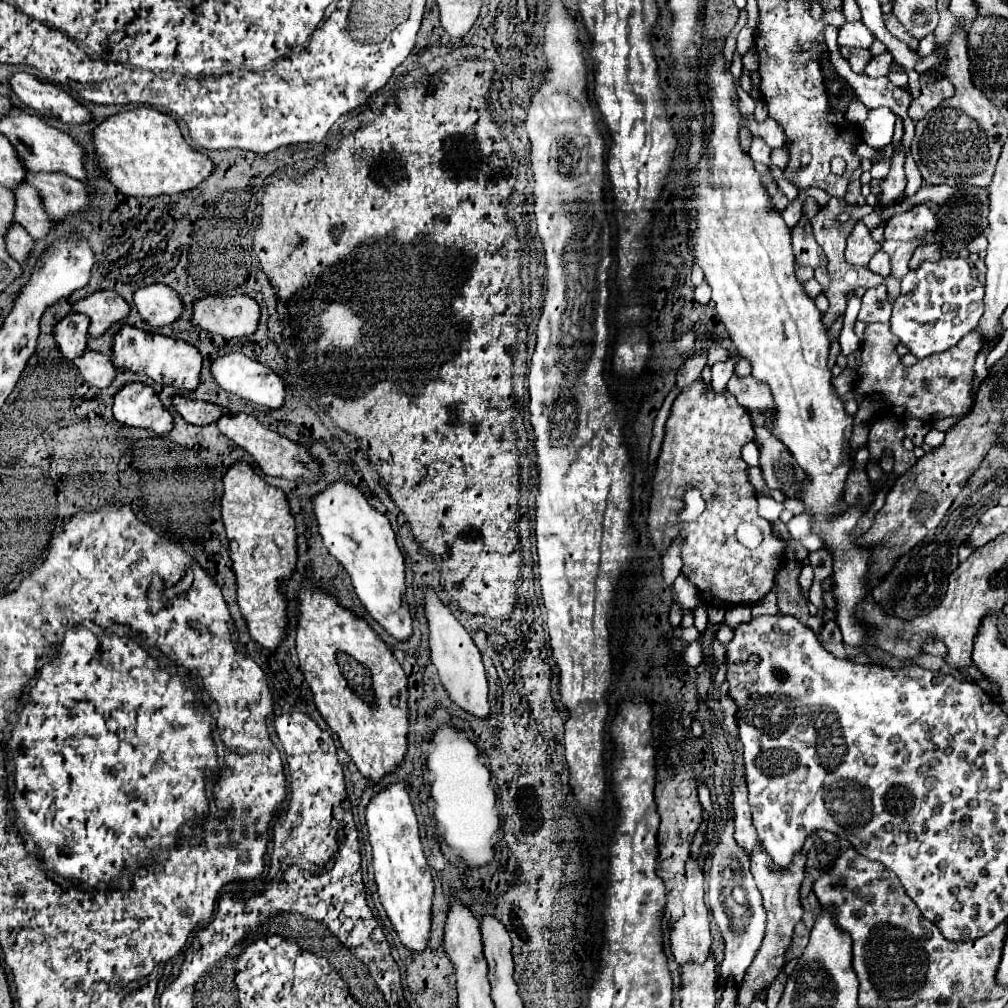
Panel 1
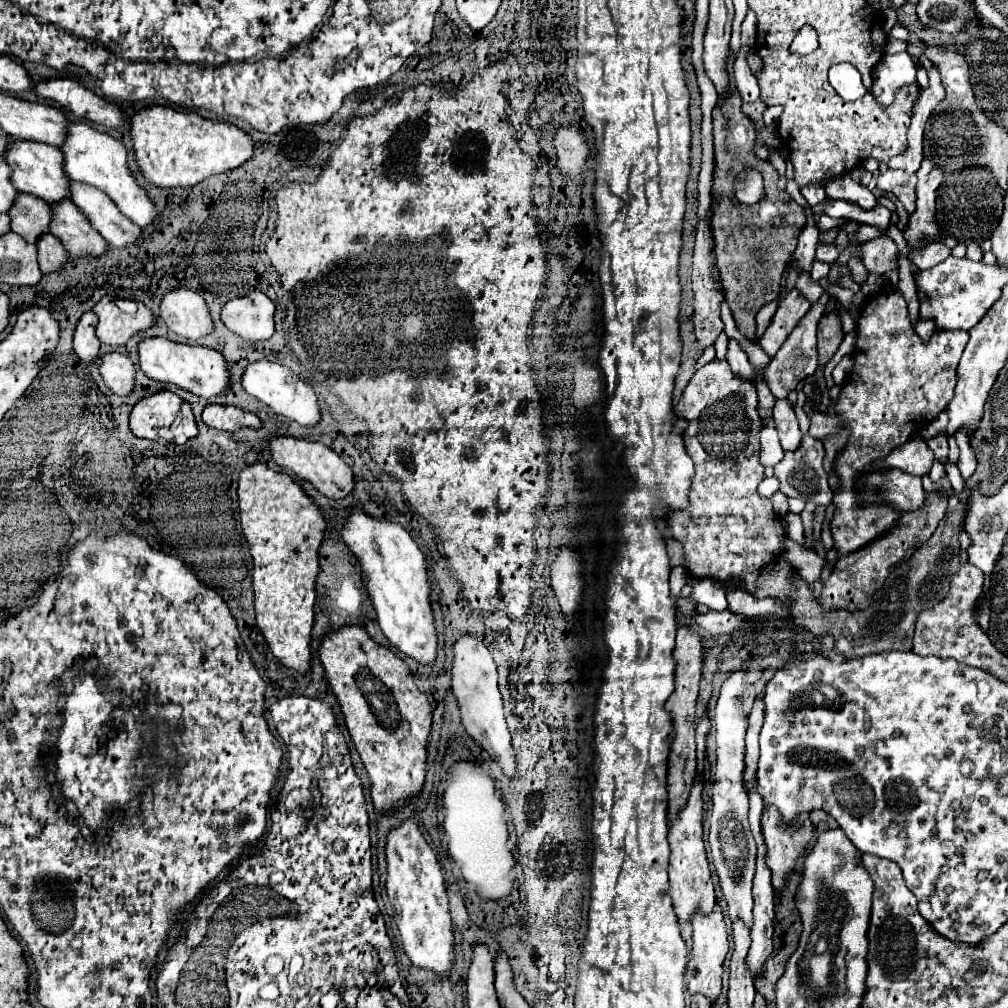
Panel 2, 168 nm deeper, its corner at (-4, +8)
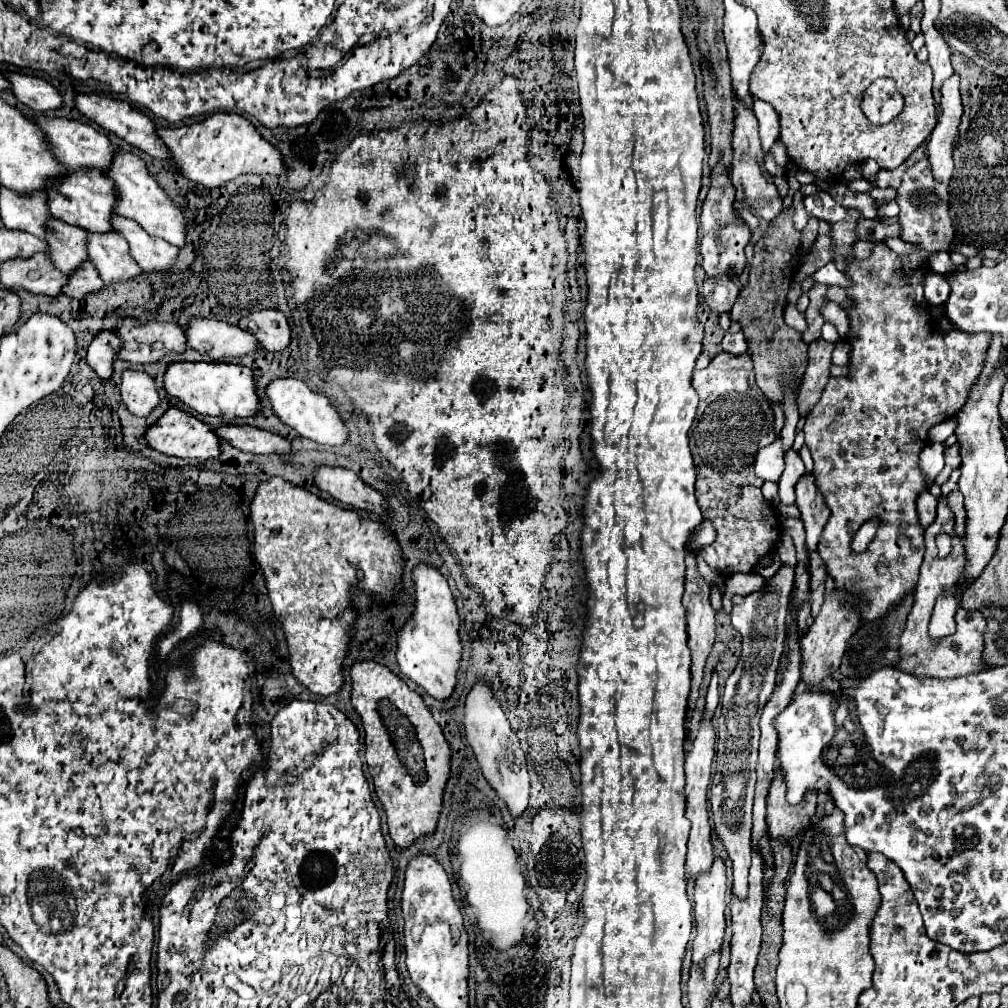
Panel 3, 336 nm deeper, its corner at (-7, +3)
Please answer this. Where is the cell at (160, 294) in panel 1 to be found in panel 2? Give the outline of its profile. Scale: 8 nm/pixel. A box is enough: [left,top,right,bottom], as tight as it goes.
[159,286,213,340]

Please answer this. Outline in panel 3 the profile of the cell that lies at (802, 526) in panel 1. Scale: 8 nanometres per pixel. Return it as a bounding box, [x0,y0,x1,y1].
[916,491,936,527]

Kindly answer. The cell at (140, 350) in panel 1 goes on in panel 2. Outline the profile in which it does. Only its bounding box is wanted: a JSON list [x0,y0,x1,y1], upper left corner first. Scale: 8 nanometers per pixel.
[139,338,231,398]

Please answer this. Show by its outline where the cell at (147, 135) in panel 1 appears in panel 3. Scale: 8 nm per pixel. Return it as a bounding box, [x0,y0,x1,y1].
[156,113,284,189]

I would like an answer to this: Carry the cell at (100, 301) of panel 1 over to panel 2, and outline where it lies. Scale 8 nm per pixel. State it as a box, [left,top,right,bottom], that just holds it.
[93,296,155,346]

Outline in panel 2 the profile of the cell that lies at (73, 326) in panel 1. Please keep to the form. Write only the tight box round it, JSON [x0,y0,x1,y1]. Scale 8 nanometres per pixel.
[73,312,99,362]

